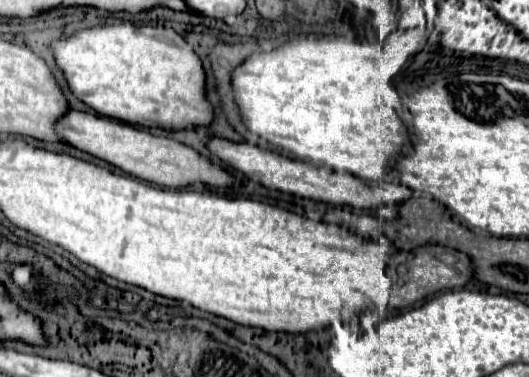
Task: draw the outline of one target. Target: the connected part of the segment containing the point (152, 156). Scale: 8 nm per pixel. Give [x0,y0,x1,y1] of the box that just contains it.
[56,110,238,188]

